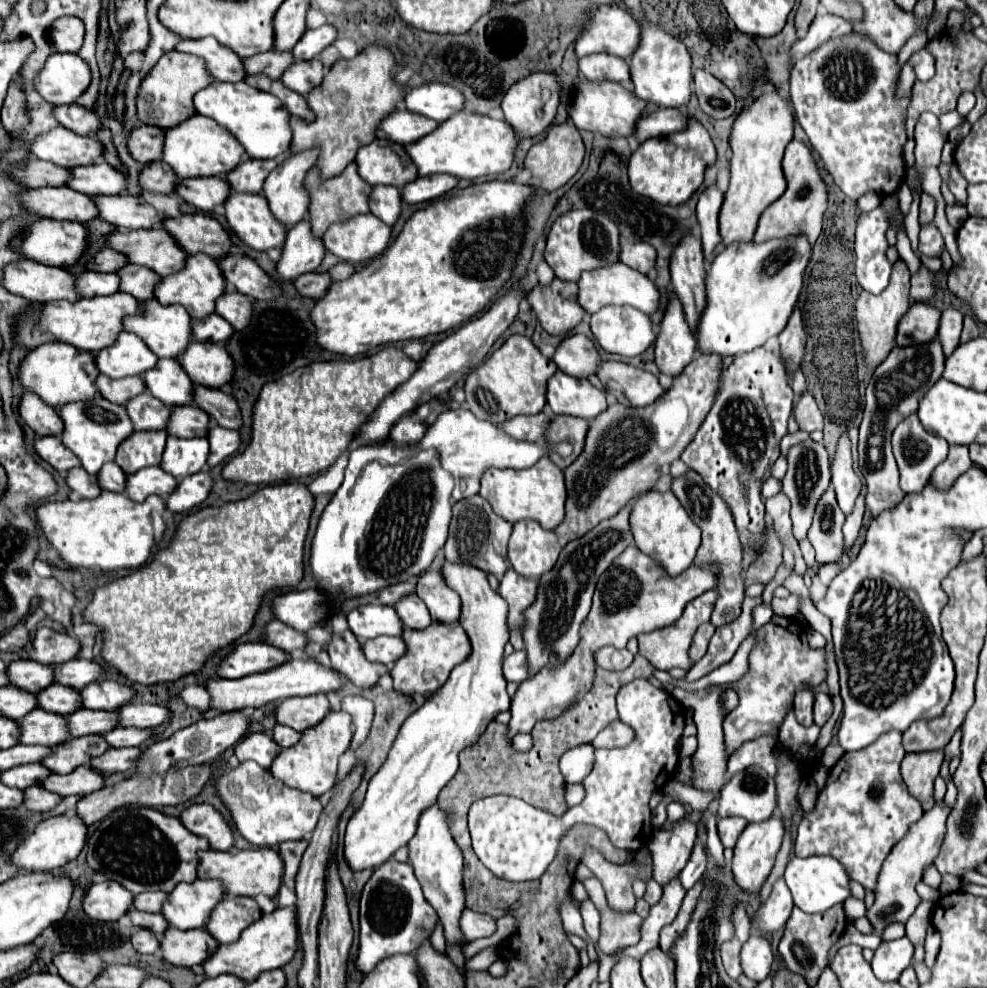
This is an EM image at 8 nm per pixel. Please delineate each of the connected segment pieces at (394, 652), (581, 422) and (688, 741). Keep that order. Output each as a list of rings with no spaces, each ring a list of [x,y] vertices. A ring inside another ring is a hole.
[[[378,636],[374,640],[368,640],[362,646],[362,650],[370,662],[380,662],[390,666],[406,654],[406,642],[396,636]]]
[[[554,416],[548,434],[546,434],[546,442],[572,442],[574,452],[568,458],[560,458],[558,454],[552,454],[552,462],[558,468],[566,468],[570,466],[582,452],[584,448],[584,440],[586,440],[586,432],[590,428],[590,422],[584,418],[574,418],[574,416]]]
[[[696,736],[682,737],[680,742],[680,758],[688,758],[696,752]]]

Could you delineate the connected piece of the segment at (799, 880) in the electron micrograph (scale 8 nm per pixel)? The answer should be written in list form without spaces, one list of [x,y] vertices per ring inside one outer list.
[[[812,856],[812,858],[790,858],[788,868],[784,872],[784,880],[792,892],[794,904],[806,914],[818,914],[834,904],[842,904],[850,896],[850,876],[838,860],[830,856]]]

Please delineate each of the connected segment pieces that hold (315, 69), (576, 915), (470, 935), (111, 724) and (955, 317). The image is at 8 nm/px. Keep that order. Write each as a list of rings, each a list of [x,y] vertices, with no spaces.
[[[294,60],[294,64],[280,78],[290,90],[306,96],[312,88],[322,84],[324,66],[320,60]]]
[[[562,902],[560,914],[562,914],[562,922],[564,922],[564,930],[566,930],[566,934],[576,934],[576,936],[580,936],[582,940],[588,942],[588,934],[584,932],[580,910],[578,910],[572,902]]]
[[[472,910],[462,912],[462,932],[468,942],[476,938],[486,938],[496,932],[496,920],[488,914],[478,914]]]
[[[80,708],[68,716],[68,728],[72,736],[88,736],[88,734],[102,734],[110,728],[118,728],[118,712],[104,712],[104,710],[88,710]]]
[[[948,308],[948,310],[942,312],[938,336],[942,340],[944,358],[948,358],[954,352],[954,348],[960,344],[960,332],[963,329],[963,319],[963,314],[955,308]]]

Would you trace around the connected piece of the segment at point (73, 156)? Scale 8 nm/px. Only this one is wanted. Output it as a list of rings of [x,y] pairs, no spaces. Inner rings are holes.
[[[54,128],[32,142],[32,154],[40,160],[54,162],[56,166],[76,168],[96,162],[104,152],[104,146],[96,136],[80,136],[66,128]]]

